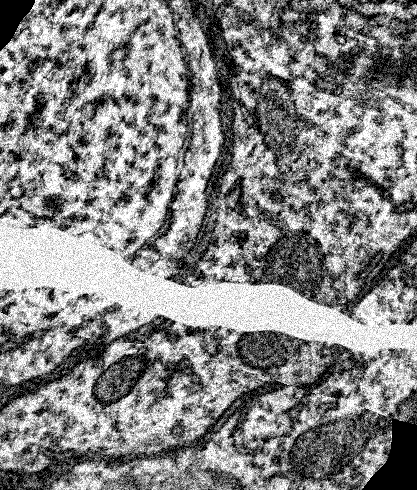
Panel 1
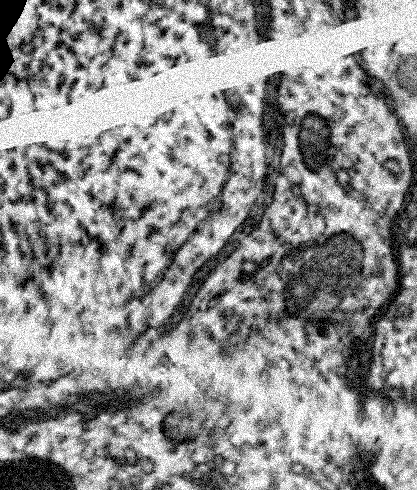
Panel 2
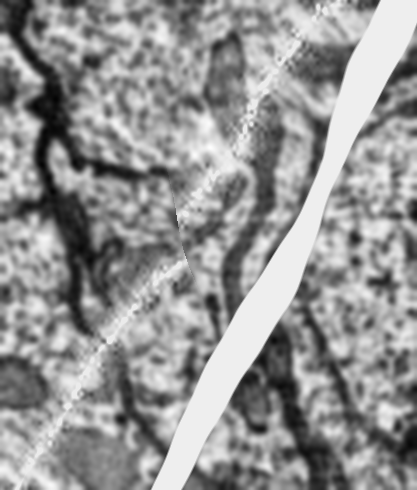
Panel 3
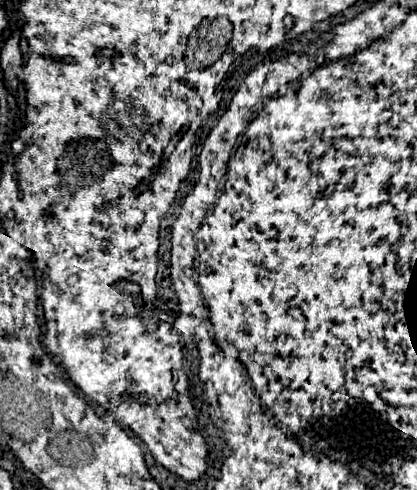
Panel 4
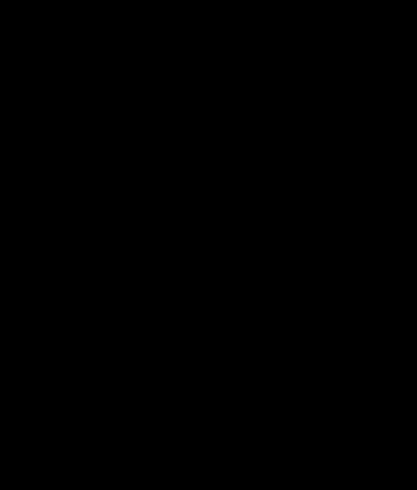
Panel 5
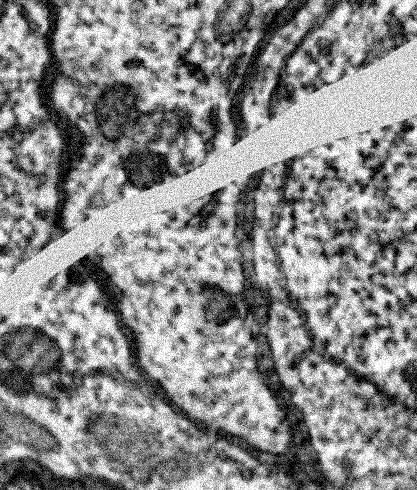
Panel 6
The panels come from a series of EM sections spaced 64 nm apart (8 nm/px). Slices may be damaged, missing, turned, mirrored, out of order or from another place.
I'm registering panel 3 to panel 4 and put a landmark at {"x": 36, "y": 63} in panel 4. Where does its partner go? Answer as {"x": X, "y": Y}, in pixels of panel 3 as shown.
{"x": 89, "y": 172}

